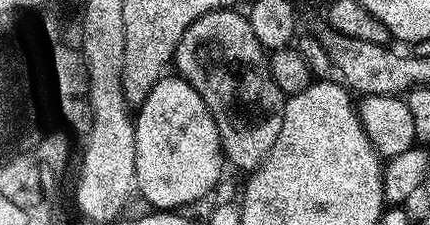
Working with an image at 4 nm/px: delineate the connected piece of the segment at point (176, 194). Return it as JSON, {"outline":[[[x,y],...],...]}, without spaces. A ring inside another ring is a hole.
{"outline":[[[164,77],[156,81],[149,93],[149,97],[145,97],[145,101],[137,109],[137,114],[133,119],[135,124],[135,182],[138,192],[142,192],[154,204],[153,207],[157,209],[183,209],[186,203],[195,203],[198,199],[205,198],[218,185],[219,178],[223,175],[223,167],[225,168],[223,140],[219,138],[219,130],[215,124],[214,117],[211,115],[211,110],[205,105],[201,93],[197,93],[197,89],[193,89],[193,85],[189,85],[187,80],[182,77],[174,78]]]}

